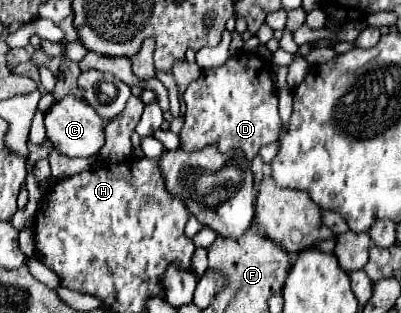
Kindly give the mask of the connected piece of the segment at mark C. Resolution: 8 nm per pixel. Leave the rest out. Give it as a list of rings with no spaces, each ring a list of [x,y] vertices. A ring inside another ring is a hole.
[[[64,96],[58,102],[54,102],[44,116],[44,126],[46,126],[46,138],[54,144],[54,148],[60,154],[66,154],[70,158],[92,156],[92,154],[100,152],[100,148],[104,144],[102,118],[94,112],[92,106],[88,106],[84,100],[78,100],[74,96]]]

